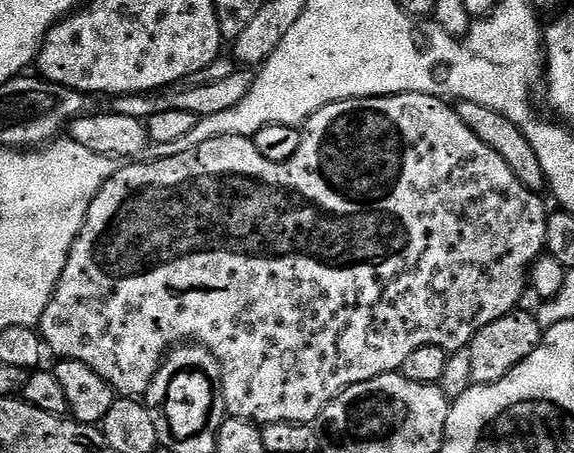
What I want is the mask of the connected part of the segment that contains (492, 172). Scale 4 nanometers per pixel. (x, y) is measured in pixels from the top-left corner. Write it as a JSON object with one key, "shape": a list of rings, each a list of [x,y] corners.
{"shape":[[[380,95],[374,99],[342,99],[336,103],[325,105],[317,113],[313,113],[302,128],[301,146],[289,161],[268,161],[257,153],[254,142],[245,135],[216,135],[215,138],[197,145],[197,149],[189,149],[189,153],[181,153],[177,157],[165,157],[164,159],[151,159],[144,161],[131,161],[126,165],[120,166],[119,172],[93,197],[89,205],[89,213],[83,222],[83,228],[79,231],[79,236],[75,239],[75,244],[71,246],[71,251],[67,254],[67,264],[59,278],[59,284],[55,287],[45,313],[39,319],[37,330],[43,337],[46,350],[51,351],[60,360],[72,359],[81,361],[81,365],[89,365],[93,373],[97,373],[109,385],[114,387],[116,392],[123,397],[143,397],[151,387],[153,377],[159,371],[159,365],[165,356],[176,345],[186,344],[194,341],[198,346],[205,348],[213,353],[213,357],[219,362],[219,367],[223,370],[223,396],[227,402],[227,409],[230,418],[247,419],[250,423],[266,425],[268,423],[309,423],[314,424],[322,416],[324,409],[342,393],[345,388],[357,385],[361,381],[369,381],[378,375],[390,375],[398,372],[404,361],[413,353],[413,349],[421,349],[421,345],[437,345],[445,349],[448,353],[452,351],[464,350],[470,344],[471,338],[485,325],[505,317],[509,312],[516,310],[523,299],[523,294],[529,291],[529,276],[531,268],[539,262],[546,248],[546,225],[549,216],[549,207],[542,203],[540,196],[534,191],[525,189],[521,181],[501,161],[465,121],[461,121],[458,110],[450,102],[444,101],[437,95]]]}

